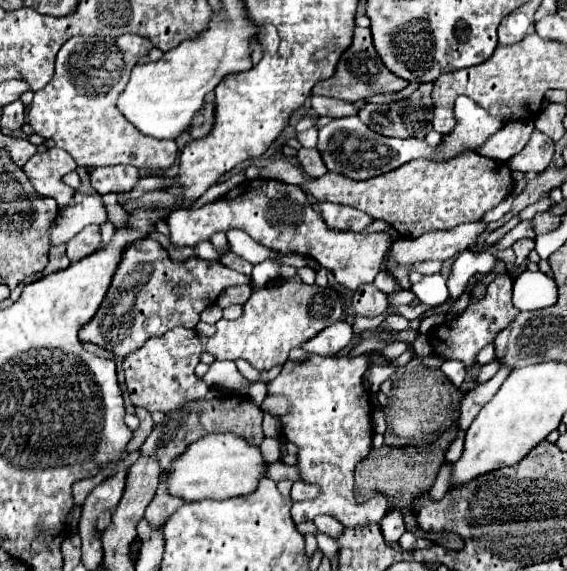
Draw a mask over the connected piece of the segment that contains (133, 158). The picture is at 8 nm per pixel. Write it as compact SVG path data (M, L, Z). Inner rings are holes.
M137 34L111 36L73 36L69 38L55 64L53 80L39 92L29 106L27 123L35 134L67 150L79 166L115 166L131 164L135 168L169 168L177 160L173 140L155 140L141 134L117 110L117 98L125 88L129 74L141 56L147 56L153 44Z

